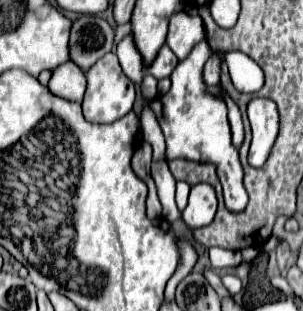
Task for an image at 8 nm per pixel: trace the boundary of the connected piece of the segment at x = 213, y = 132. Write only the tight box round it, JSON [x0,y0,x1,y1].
[150,41,249,212]

